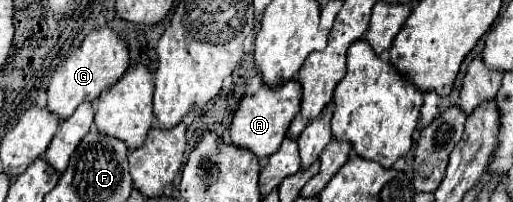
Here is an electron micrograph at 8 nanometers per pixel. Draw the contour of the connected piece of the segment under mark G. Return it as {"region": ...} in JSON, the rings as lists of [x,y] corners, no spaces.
{"region":[[[97,25],[81,43],[81,47],[67,57],[61,69],[55,71],[49,89],[47,89],[47,107],[53,109],[53,113],[59,115],[59,119],[67,119],[77,105],[83,101],[93,101],[101,95],[111,83],[115,83],[129,67],[129,45],[117,31],[113,31],[109,25]]]}

